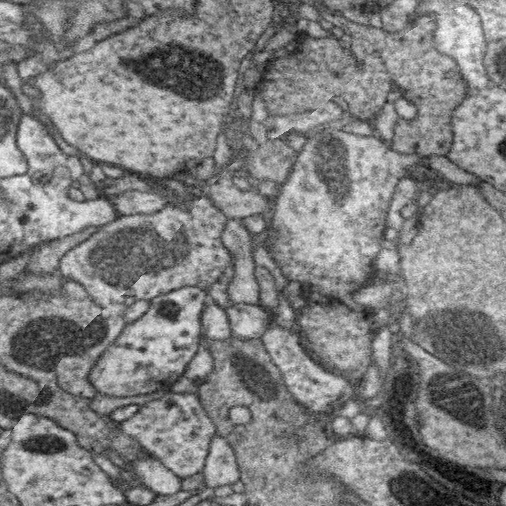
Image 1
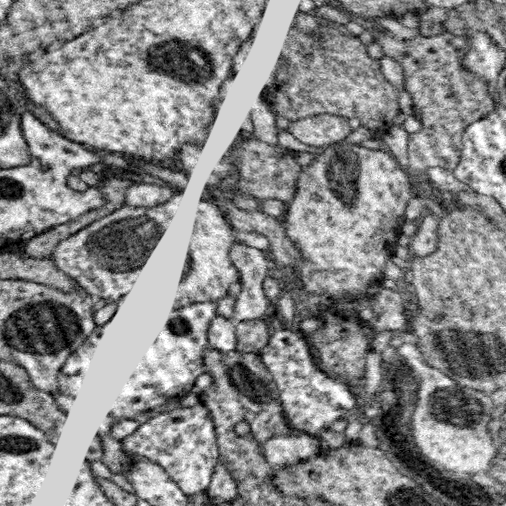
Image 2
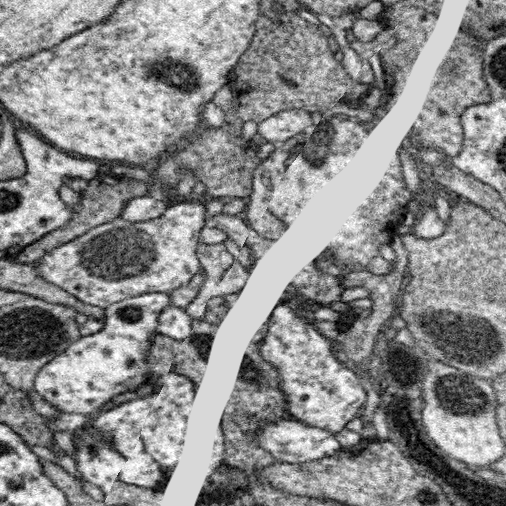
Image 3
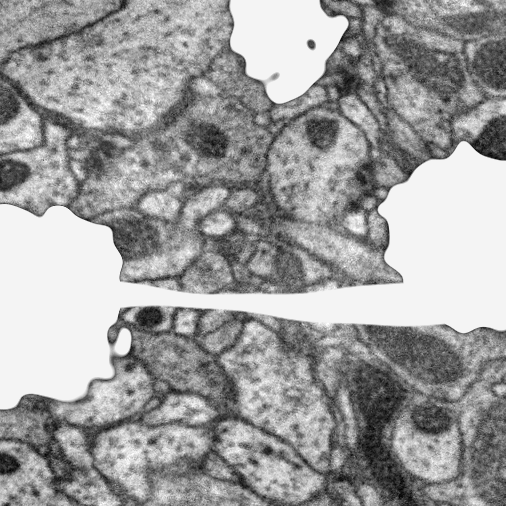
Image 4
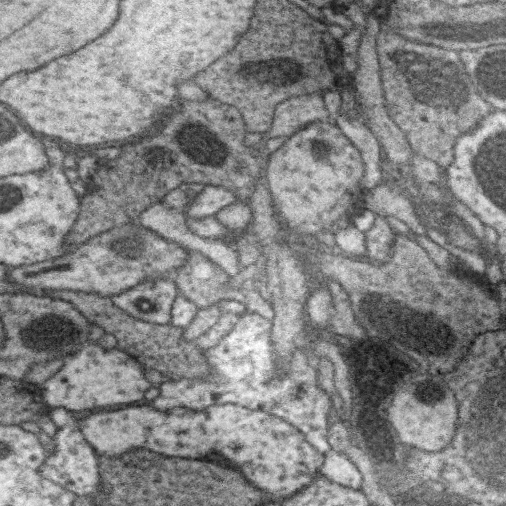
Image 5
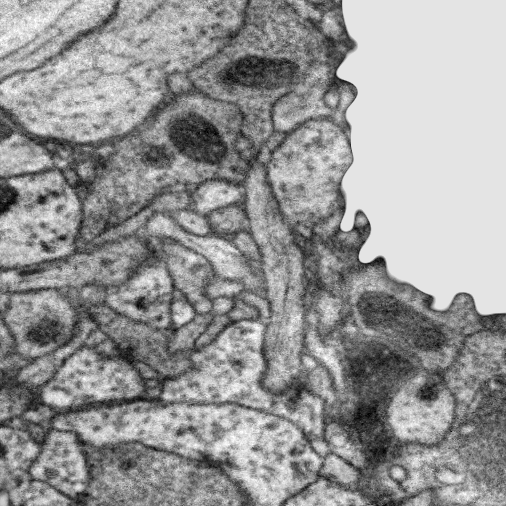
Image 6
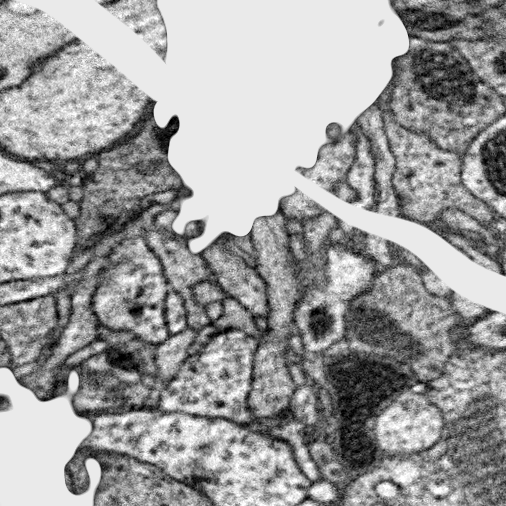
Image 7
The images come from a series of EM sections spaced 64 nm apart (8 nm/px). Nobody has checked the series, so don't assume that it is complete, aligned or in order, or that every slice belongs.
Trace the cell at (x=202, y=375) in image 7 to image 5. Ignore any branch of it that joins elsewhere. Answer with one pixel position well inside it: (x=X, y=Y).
(x=244, y=371)

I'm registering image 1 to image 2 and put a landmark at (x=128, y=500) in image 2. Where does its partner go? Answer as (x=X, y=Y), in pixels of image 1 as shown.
(x=122, y=485)

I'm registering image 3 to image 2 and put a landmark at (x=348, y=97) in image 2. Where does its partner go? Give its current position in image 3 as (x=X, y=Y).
(x=314, y=93)

